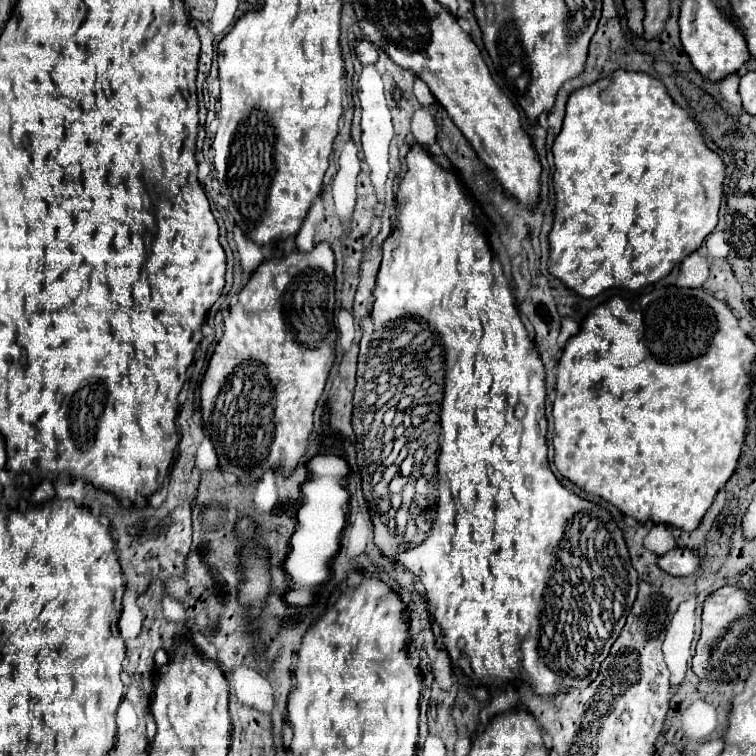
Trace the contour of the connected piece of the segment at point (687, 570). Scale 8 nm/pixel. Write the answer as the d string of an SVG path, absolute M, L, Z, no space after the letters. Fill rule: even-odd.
M673 548L667 554L659 556L659 568L663 568L667 574L673 574L673 576L695 574L701 562L703 562L701 552L689 550L689 548Z

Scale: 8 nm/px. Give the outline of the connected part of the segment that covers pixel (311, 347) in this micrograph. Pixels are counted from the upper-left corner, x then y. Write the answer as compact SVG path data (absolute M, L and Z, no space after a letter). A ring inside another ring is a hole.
M325 242L317 244L309 254L293 250L281 260L263 262L239 292L237 306L231 308L225 320L223 338L201 382L201 416L219 456L219 466L239 464L243 472L251 472L251 480L247 480L251 484L259 482L267 470L281 468L285 476L289 476L307 452L313 430L313 410L335 360L333 270L335 256Z

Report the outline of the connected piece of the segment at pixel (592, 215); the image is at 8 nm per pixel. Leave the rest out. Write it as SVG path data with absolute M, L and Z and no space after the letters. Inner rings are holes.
M617 70L611 76L575 90L567 102L567 114L563 120L563 128L553 142L553 156L555 156L555 174L553 174L553 188L555 188L555 220L549 232L549 260L547 270L551 276L559 278L567 288L577 292L583 298L593 298L609 288L625 288L625 290L641 290L661 278L665 278L685 256L695 252L707 234L711 234L717 226L717 212L721 206L723 196L723 178L725 178L725 164L723 160L711 152L693 118L687 110L681 110L667 94L665 86L643 74L643 72L625 72Z

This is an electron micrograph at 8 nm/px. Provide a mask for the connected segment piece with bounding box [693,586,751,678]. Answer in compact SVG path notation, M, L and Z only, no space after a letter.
M723 586L713 592L703 606L703 634L697 642L697 654L693 656L693 670L699 678L709 676L709 656L717 638L725 634L731 622L751 614L749 594L733 586Z

